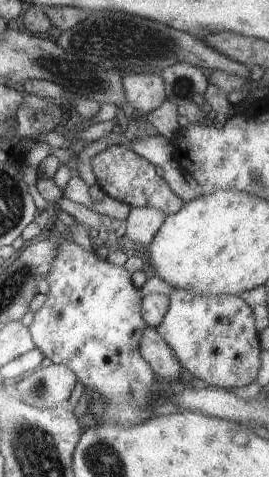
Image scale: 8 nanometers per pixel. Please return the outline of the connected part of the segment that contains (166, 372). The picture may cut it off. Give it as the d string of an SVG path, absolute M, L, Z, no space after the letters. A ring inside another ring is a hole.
M147 326L140 340L140 351L159 379L179 382L179 374L184 368L157 329Z

